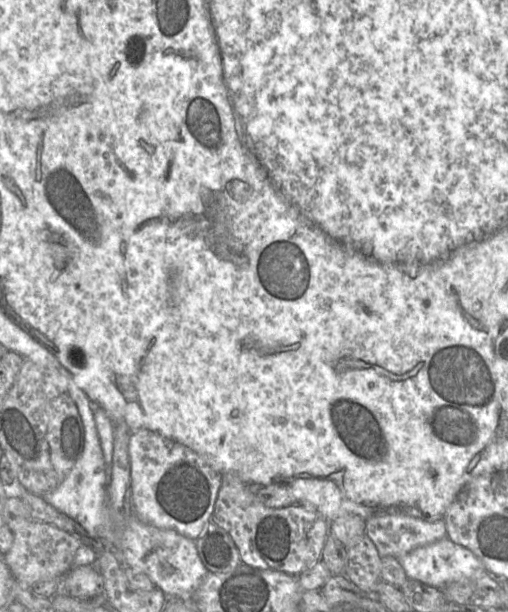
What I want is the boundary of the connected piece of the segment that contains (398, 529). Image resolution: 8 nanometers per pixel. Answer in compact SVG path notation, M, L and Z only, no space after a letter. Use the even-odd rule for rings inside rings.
M382 513L371 515L366 519L365 533L376 546L380 557L393 556L399 558L415 548L446 537L447 528L443 517L423 519L402 513Z

